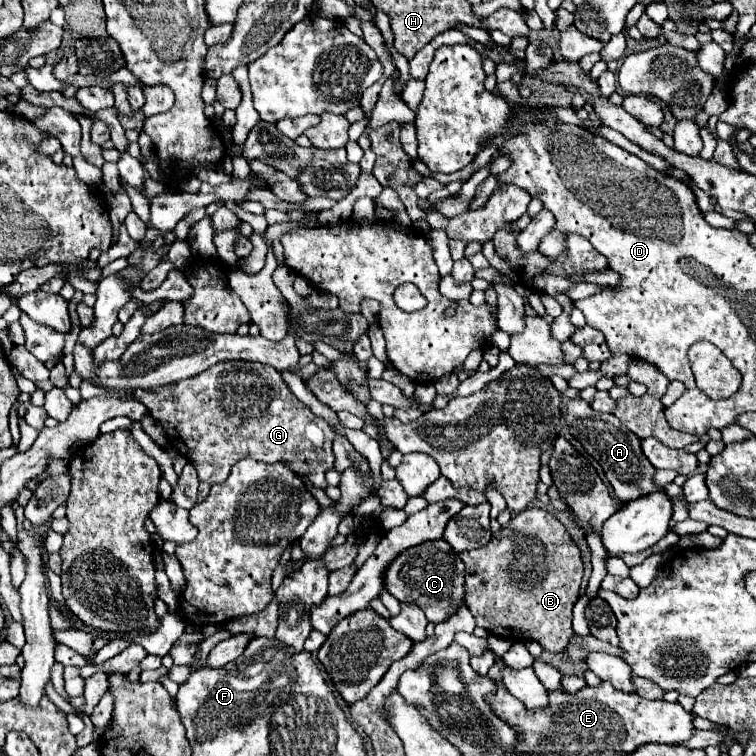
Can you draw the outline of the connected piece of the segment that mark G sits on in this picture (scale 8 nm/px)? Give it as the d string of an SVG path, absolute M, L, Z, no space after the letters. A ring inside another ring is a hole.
M221 361L221 365L213 365L205 373L179 381L173 387L157 387L155 391L141 389L137 391L137 397L163 425L169 445L187 457L191 465L195 465L201 481L209 481L213 485L221 483L227 479L231 467L239 459L249 457L263 463L285 461L293 473L313 481L313 487L327 487L325 473L333 469L335 461L331 451L335 431L327 425L325 419L313 415L311 409L289 391L279 371L269 365L237 365L237 361Z

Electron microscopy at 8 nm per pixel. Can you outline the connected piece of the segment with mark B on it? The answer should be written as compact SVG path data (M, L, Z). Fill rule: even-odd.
M533 507L525 509L511 517L507 527L501 527L487 545L463 551L459 557L465 563L465 603L477 619L477 627L483 627L491 635L509 641L537 641L545 651L551 653L559 653L567 647L569 639L575 635L571 629L571 611L579 597L583 563L577 545L555 515L533 513Z

